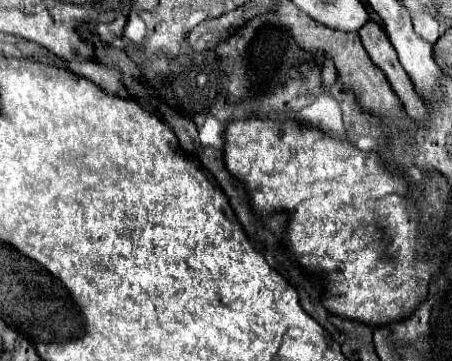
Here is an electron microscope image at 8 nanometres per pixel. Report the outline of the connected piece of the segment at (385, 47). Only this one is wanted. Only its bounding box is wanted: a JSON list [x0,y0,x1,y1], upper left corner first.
[359,20,427,122]

